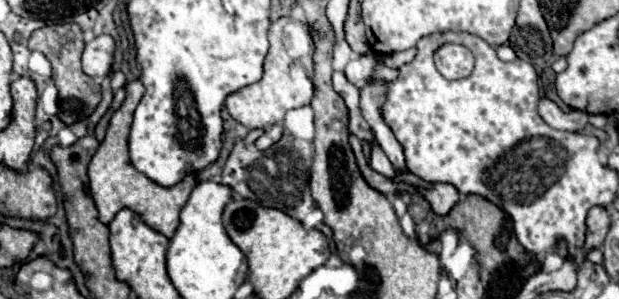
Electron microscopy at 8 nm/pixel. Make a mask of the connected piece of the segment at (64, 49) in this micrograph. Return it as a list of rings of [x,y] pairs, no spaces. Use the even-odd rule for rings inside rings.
[[[52,24],[52,26],[44,26],[40,30],[36,30],[30,40],[28,40],[28,48],[30,50],[38,50],[42,52],[50,64],[52,64],[52,80],[58,88],[58,100],[60,100],[60,112],[58,118],[70,126],[76,124],[80,120],[86,120],[94,108],[98,106],[98,102],[102,100],[102,92],[100,92],[100,84],[94,82],[90,76],[86,76],[80,68],[80,56],[82,56],[82,30],[78,24]]]

